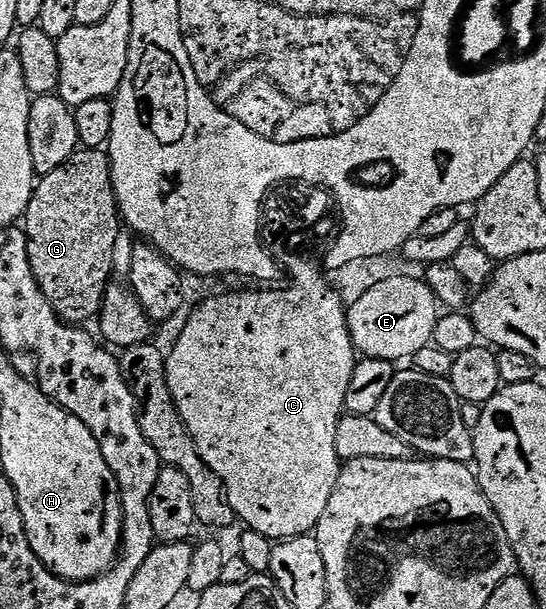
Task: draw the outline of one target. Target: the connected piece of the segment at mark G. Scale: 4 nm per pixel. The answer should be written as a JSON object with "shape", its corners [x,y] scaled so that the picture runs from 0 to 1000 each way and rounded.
{"shape":[[[141,243],[103,281],[75,286],[64,302],[62,319],[48,342],[44,381],[51,399],[51,432],[59,432],[59,452],[73,465],[73,478],[95,498],[103,517],[123,534],[156,535],[187,512],[194,475],[205,465],[205,412],[220,374],[216,328],[205,300],[201,255],[192,243]]]}

